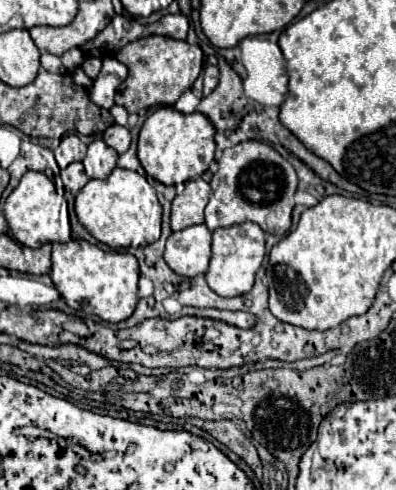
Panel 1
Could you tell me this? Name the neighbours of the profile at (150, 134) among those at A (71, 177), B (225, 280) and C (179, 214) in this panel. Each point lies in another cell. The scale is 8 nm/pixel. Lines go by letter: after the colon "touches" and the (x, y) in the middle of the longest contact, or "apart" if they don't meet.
A: apart
B: apart
C: touches (194, 177)

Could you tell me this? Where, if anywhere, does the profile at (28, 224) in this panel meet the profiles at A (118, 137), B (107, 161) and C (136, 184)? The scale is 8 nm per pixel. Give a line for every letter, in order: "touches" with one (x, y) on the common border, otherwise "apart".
A: apart
B: apart
C: touches (102, 242)

